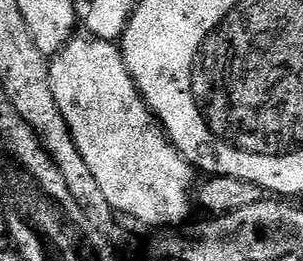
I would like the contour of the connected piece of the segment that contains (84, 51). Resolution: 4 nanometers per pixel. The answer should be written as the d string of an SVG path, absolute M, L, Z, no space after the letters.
M74 37L69 40L69 43L57 55L52 56L49 63L49 79L51 93L54 94L55 104L57 104L59 112L63 115L63 119L69 126L71 137L74 138L74 143L82 154L83 161L87 163L91 174L96 180L96 184L103 191L107 201L117 213L122 215L130 215L133 219L138 219L141 223L146 223L149 227L157 227L156 229L169 229L174 225L181 225L190 218L189 206L195 203L195 183L193 187L193 175L195 176L195 168L192 163L189 163L182 157L180 151L169 142L169 136L165 134L164 127L157 121L157 116L149 110L141 94L137 92L137 87L133 83L131 73L127 69L127 65L121 57L120 46L116 42L108 39L94 39L92 37Z

